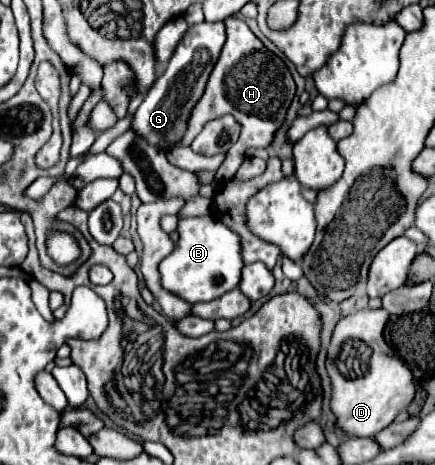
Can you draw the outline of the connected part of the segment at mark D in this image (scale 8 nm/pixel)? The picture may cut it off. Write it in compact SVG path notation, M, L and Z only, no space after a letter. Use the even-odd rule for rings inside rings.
M367 307L343 317L333 331L329 357L325 363L333 383L331 409L337 415L339 427L353 437L375 437L375 433L391 425L415 397L413 373L383 337L387 323L389 311L383 307ZM363 343L367 349L363 349Z

